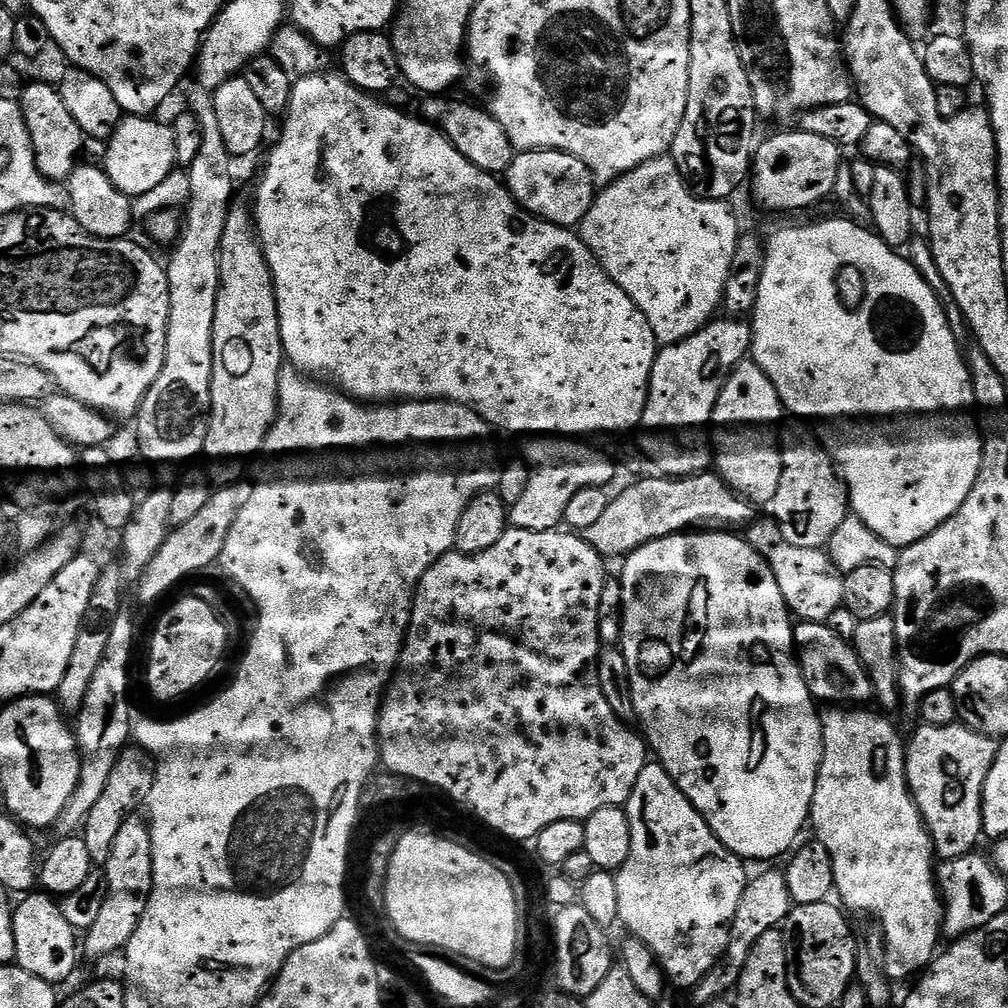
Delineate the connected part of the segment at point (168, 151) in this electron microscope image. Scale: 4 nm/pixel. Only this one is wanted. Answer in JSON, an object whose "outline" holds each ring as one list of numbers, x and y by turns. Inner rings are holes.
{"outline":[[125,115,106,141,102,167,110,182,123,196,133,198,153,190,177,167,171,127,167,123,159,124,156,118]]}

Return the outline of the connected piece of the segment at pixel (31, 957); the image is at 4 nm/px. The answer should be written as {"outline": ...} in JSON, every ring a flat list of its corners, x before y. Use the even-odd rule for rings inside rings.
{"outline":[[44,892,25,895,12,913,12,930,15,940,15,963,17,967,34,974,35,977,56,986,68,979,76,968,78,938,76,930,66,922,59,905]]}

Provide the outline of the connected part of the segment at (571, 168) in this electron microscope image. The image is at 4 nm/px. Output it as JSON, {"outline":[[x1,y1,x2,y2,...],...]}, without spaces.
{"outline":[[555,150,517,151,506,173,506,187,521,208,563,228,575,229,590,210,594,199,592,184,594,177,586,165,570,154]]}

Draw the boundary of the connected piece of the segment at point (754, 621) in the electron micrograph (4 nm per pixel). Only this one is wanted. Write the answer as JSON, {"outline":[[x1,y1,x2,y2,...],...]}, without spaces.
{"outline":[[703,530,658,538,623,557,622,564,624,569,618,577,622,605,618,647,624,653,622,664,626,669,627,691,628,688,632,691,632,708,636,711,637,718,644,723,643,735,646,737,651,755,663,766,666,774,670,774,678,790,686,794,686,798,695,806,698,814,702,814,702,818,722,842,722,846,729,848,734,855,745,862,751,862,772,860,775,856,782,855,784,851,787,853,801,839,800,831,806,828,810,820,816,779,820,773,824,753,824,735,820,725,821,713,819,711,816,713,817,701,813,700,804,681,804,675,800,672,792,638,794,620,782,598,782,590,778,590,774,570,770,570,762,554,751,548,743,535]]}

